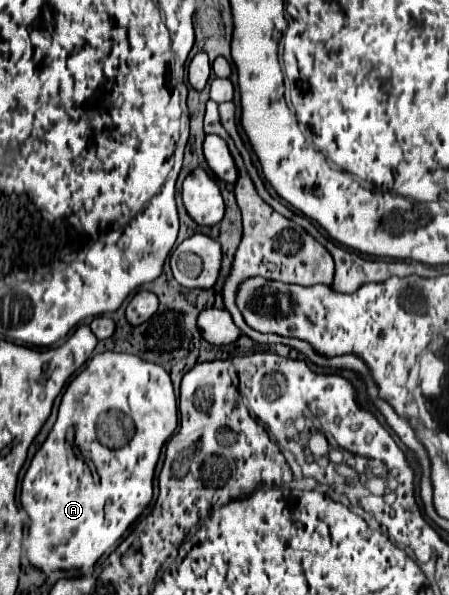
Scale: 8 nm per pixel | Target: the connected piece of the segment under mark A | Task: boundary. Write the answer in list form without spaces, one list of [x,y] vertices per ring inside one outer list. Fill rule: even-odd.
[[[99,353],[95,355],[83,371],[71,379],[67,385],[61,405],[59,405],[59,417],[47,435],[47,441],[41,445],[41,449],[35,453],[35,457],[29,463],[29,469],[25,471],[23,483],[21,483],[21,511],[29,519],[29,531],[25,539],[25,553],[31,567],[39,571],[59,573],[59,571],[89,571],[95,567],[99,557],[113,547],[125,531],[137,521],[137,517],[149,507],[153,499],[153,477],[155,477],[155,465],[159,461],[161,449],[165,441],[173,435],[175,427],[179,424],[179,413],[175,393],[171,379],[163,367],[157,363],[143,361],[137,355],[129,353]],[[119,409],[125,415],[129,415],[135,421],[135,437],[121,449],[107,449],[97,441],[95,435],[95,423],[99,413]],[[67,427],[77,427],[75,431],[75,445],[81,451],[83,457],[91,459],[97,467],[99,483],[93,481],[87,465],[75,455],[71,445],[65,439]]]

